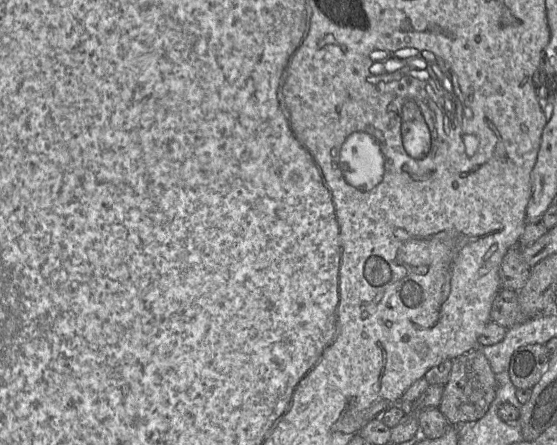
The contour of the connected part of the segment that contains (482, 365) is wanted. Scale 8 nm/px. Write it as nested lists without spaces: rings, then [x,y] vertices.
[[[477,346],[470,352],[452,359],[451,373],[444,386],[438,408],[452,426],[475,422],[486,414],[496,397],[496,392],[496,374],[482,350]]]

